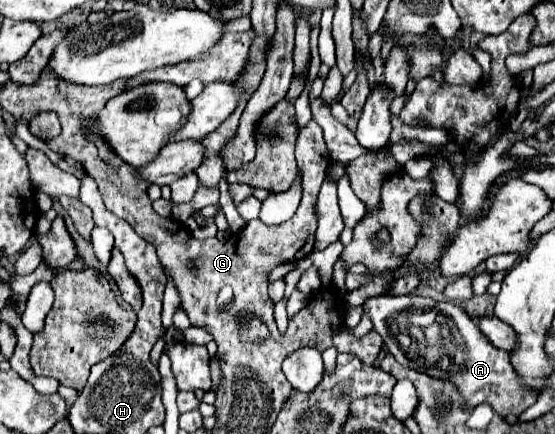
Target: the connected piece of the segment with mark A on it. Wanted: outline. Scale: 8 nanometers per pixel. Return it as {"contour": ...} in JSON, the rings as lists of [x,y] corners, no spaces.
{"contour":[[[380,295],[366,299],[362,309],[372,319],[374,331],[382,337],[386,349],[400,365],[428,373],[436,379],[452,381],[466,407],[490,403],[500,417],[506,417],[510,413],[520,415],[536,401],[538,395],[528,393],[528,389],[520,385],[520,377],[516,377],[508,353],[484,339],[462,307],[418,295]]]}

